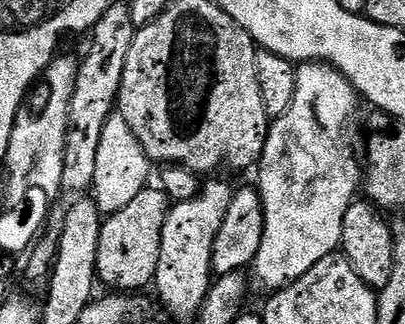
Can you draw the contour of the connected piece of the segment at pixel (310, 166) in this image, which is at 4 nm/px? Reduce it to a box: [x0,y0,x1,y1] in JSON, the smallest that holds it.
[252,62,360,292]

